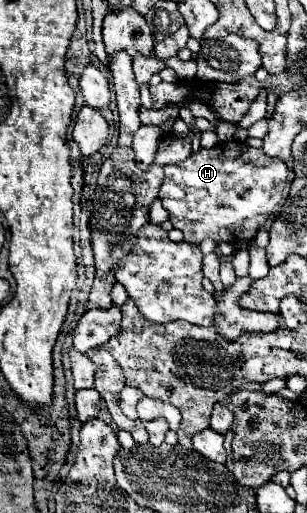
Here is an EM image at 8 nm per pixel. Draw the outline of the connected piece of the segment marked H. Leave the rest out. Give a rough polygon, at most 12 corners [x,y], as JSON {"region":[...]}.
{"region":[[244,142],[164,168],[186,242],[250,244],[288,166]]}

